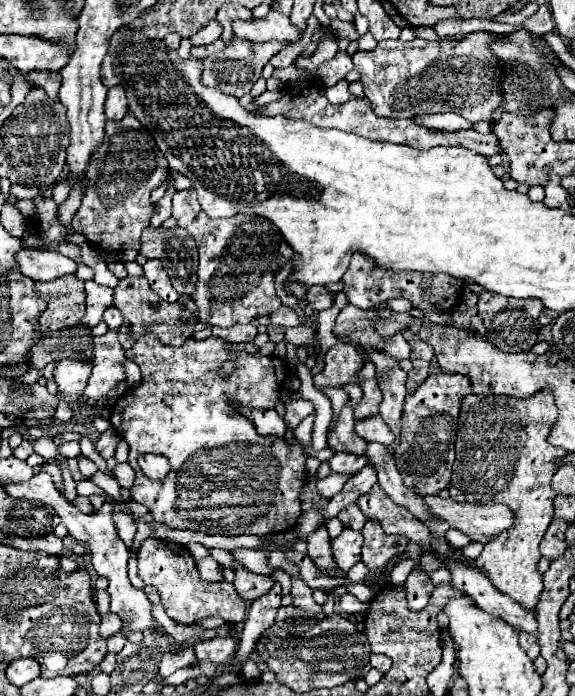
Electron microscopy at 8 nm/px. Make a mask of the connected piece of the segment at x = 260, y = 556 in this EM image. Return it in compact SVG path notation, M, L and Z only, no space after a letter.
M240 548L240 550L232 550L232 556L236 556L236 560L254 574L272 574L274 572L274 568L268 564L268 552Z

